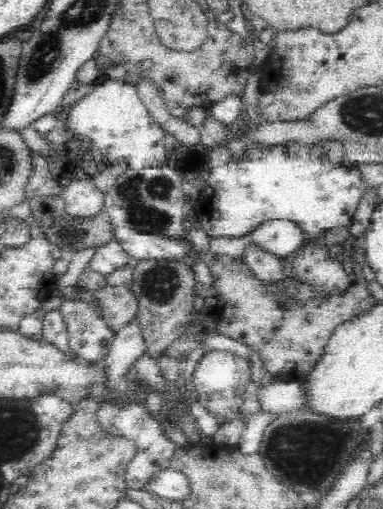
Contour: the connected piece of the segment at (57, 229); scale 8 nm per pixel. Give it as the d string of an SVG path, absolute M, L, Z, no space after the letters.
M104 211L99 212L93 218L75 218L63 212L53 220L53 224L49 228L45 229L45 234L48 235L54 246L61 248L66 255L75 251L81 252L86 246L100 247L105 243L115 241L115 229L109 224L108 216Z

